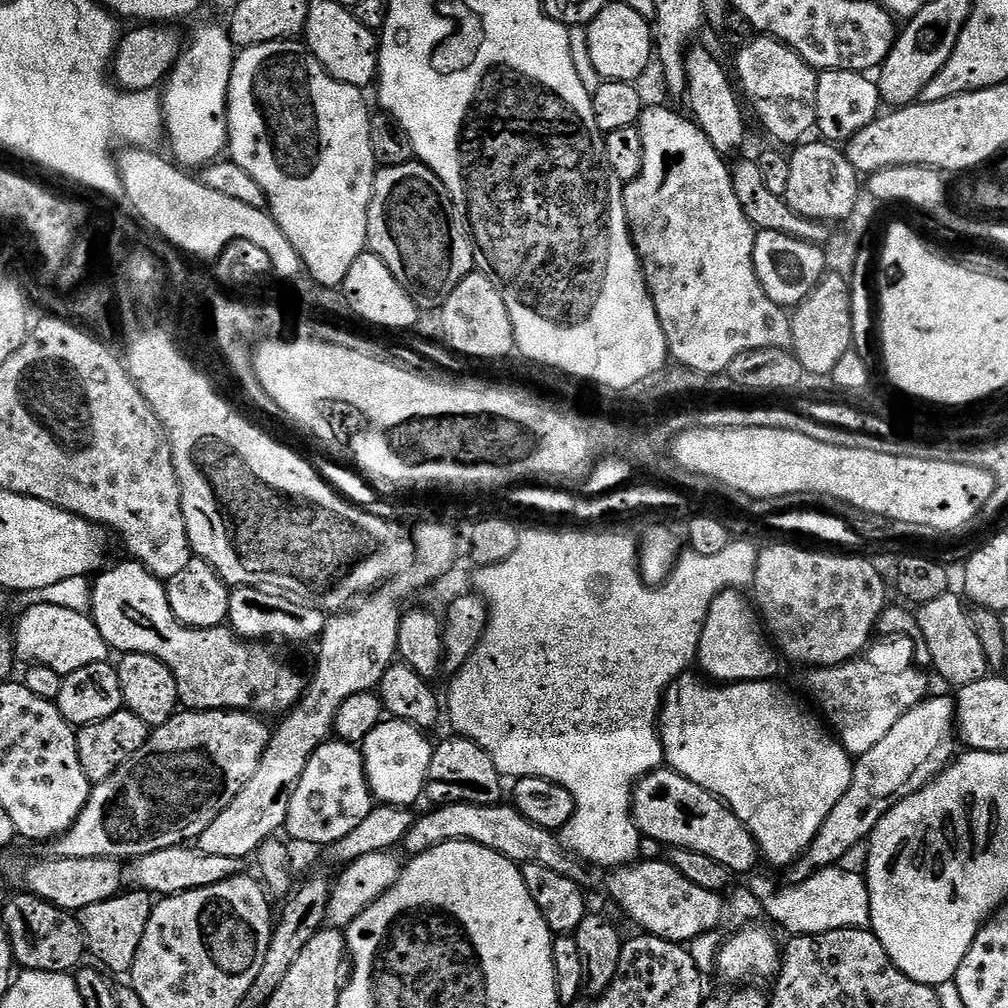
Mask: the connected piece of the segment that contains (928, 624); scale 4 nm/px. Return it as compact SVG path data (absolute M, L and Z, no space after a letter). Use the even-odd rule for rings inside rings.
M949 590L942 594L942 598L934 598L934 602L926 602L915 609L918 626L922 626L922 634L926 638L926 647L930 649L931 667L948 684L953 684L953 689L965 688L970 682L978 682L989 675L990 669L986 662L986 654L982 654L982 642L978 642L978 634L972 625L969 609L964 609L965 601L955 591Z

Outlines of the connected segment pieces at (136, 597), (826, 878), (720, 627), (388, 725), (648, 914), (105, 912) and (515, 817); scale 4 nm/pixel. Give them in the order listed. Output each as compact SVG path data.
M124 558L121 564L105 567L95 577L92 584L92 607L90 615L102 638L112 650L120 654L137 652L158 658L176 679L180 704L193 712L209 710L231 710L233 712L251 712L261 717L279 717L296 707L297 702L307 691L309 681L288 660L283 660L278 653L272 652L273 645L268 642L245 640L231 627L191 628L186 626L170 610L170 598L165 581L153 572L136 563L131 558Z
M839 866L821 868L801 884L792 884L788 888L775 888L766 877L755 876L751 877L750 889L759 900L763 915L768 915L767 919L773 925L781 924L792 936L813 936L843 928L868 928L872 923L868 882L863 875L850 873Z
M740 590L720 592L708 611L704 629L700 635L698 664L701 664L703 675L722 684L741 684L747 680L772 680L776 672L777 649L754 607L753 601L744 597Z
M385 718L370 734L366 734L362 745L364 769L368 789L380 804L392 804L395 808L408 808L416 799L424 796L428 781L433 741L428 741L423 731L405 720Z
M667 859L643 860L613 868L607 873L604 888L624 907L625 912L649 936L673 940L675 944L691 942L708 931L721 927L726 915L726 900L719 892L694 886Z
M124 890L119 896L112 896L106 902L94 902L94 906L86 906L78 914L86 948L101 960L109 973L131 973L134 958L138 958L138 946L142 946L142 934L146 934L146 922L150 922L150 914L154 900L147 892L139 890Z
M454 802L441 804L427 809L425 816L417 815L412 821L410 830L402 843L403 850L408 851L409 857L422 854L434 846L442 846L446 842L474 842L478 846L486 846L517 866L537 864L546 866L566 878L570 878L581 886L587 885L589 865L572 855L563 844L559 835L542 826L534 826L530 818L522 818L522 814L511 803L501 802L490 806L478 806L470 802Z

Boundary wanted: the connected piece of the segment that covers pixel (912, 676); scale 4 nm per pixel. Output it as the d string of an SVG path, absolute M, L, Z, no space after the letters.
M888 638L880 643L884 644L873 643L856 659L847 660L845 664L814 668L807 673L809 694L820 703L825 716L823 719L831 725L840 743L853 758L878 746L878 742L890 734L894 722L898 722L902 714L909 712L930 692L927 678L916 665L914 646L909 640Z

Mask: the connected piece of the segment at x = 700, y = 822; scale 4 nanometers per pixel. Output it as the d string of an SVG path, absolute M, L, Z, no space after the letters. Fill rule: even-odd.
M661 766L636 783L632 790L632 816L643 835L672 848L698 850L698 854L706 854L722 862L722 866L734 874L751 873L751 868L761 863L760 845L732 809L670 767Z

